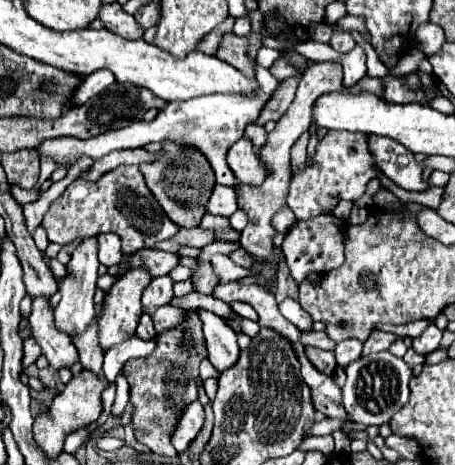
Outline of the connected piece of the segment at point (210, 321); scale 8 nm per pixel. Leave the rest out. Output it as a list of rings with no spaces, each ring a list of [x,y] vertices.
[[[198,311],[202,323],[204,323],[204,337],[208,347],[208,359],[214,365],[218,373],[230,369],[236,365],[236,359],[240,355],[236,335],[232,335],[232,329],[226,325],[226,321],[210,311]]]

